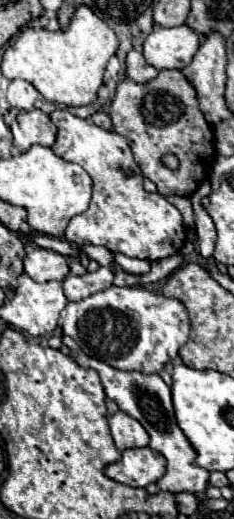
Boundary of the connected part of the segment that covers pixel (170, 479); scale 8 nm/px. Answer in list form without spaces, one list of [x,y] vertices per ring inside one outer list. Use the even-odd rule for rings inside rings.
[[[78,351],[78,355],[76,355],[76,363],[80,367],[92,367],[98,371],[106,395],[118,403],[120,411],[128,413],[130,417],[138,419],[144,425],[144,429],[150,435],[150,447],[166,457],[166,461],[168,461],[166,473],[162,479],[158,479],[158,487],[162,491],[170,491],[170,493],[182,493],[182,491],[192,491],[196,495],[206,493],[210,471],[202,471],[202,467],[194,467],[194,447],[190,447],[190,441],[186,439],[186,435],[182,435],[182,429],[178,427],[178,423],[174,419],[170,387],[162,381],[162,377],[144,375],[138,371],[118,371],[94,357],[88,357],[82,351]]]

